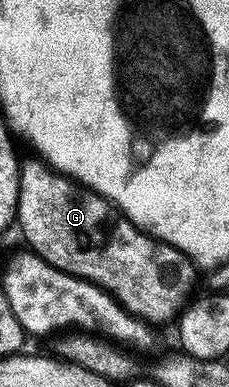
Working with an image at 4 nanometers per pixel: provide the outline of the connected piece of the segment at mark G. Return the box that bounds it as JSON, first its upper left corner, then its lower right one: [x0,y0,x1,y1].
[16,159,198,325]

